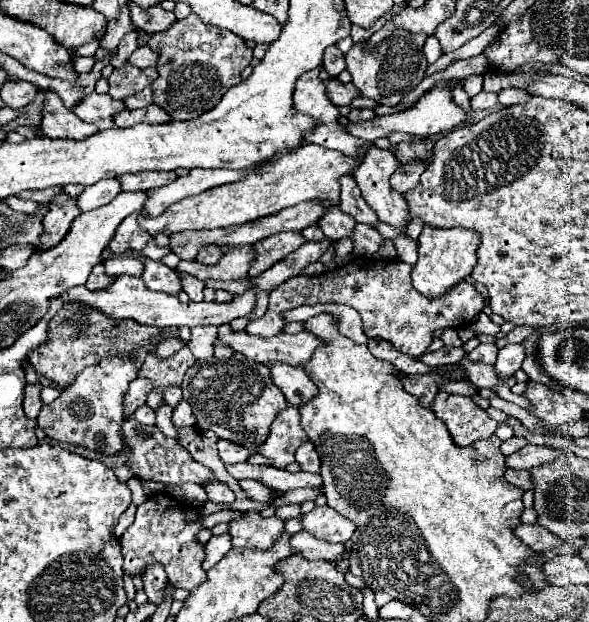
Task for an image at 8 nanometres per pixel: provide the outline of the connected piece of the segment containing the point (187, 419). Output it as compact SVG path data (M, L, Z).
M184 399L174 407L172 421L174 421L176 427L182 427L182 425L196 425L196 419L194 419L194 415L192 415L192 409L190 409L190 405L188 405Z

